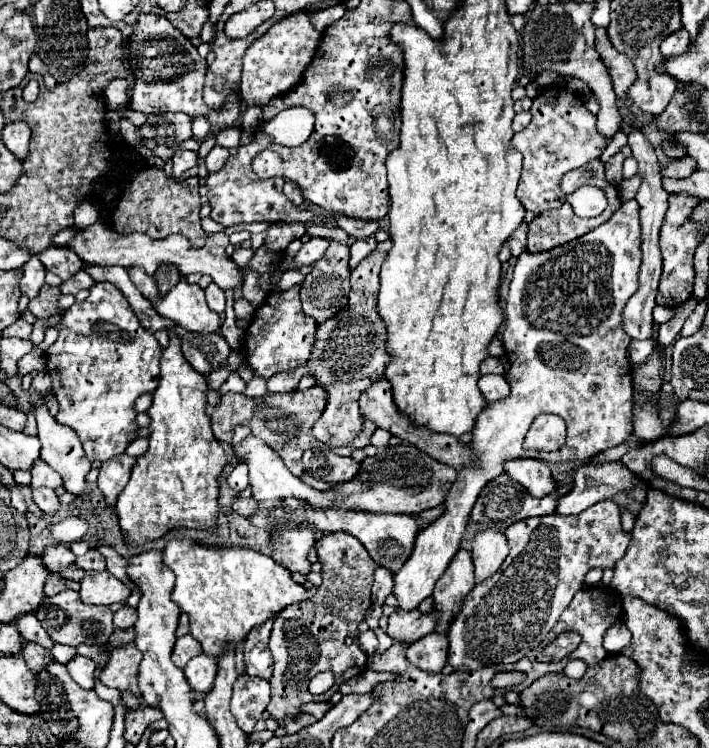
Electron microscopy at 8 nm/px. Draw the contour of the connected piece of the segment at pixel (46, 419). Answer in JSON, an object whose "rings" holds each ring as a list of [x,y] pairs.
{"rings":[[[44,404],[36,406],[34,410],[36,414],[36,422],[38,422],[38,440],[42,444],[42,450],[40,450],[40,458],[52,466],[64,480],[64,488],[68,492],[72,492],[74,496],[80,496],[84,498],[86,496],[86,474],[90,472],[90,460],[84,456],[84,450],[82,450],[82,444],[78,440],[78,436],[74,434],[74,430],[70,430],[68,426],[62,426],[58,424],[50,414],[48,414],[48,408]]]}

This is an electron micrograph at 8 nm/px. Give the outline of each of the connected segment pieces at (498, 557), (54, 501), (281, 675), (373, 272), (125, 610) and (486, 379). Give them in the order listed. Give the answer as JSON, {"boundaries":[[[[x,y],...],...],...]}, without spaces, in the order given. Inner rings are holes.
{"boundaries":[[[[486,528],[474,536],[472,542],[472,560],[476,568],[476,584],[482,584],[508,554],[508,540],[496,528]]],[[[52,488],[32,490],[32,496],[34,496],[34,502],[40,506],[42,512],[56,514],[60,510],[60,500],[58,500],[58,496],[56,496],[56,492]]],[[[324,534],[316,540],[318,562],[322,564],[322,584],[318,592],[306,602],[294,602],[274,618],[270,634],[270,652],[274,656],[274,674],[270,678],[272,700],[268,704],[270,718],[266,730],[274,732],[288,716],[296,716],[306,702],[328,702],[340,684],[366,670],[368,656],[358,644],[358,624],[364,620],[366,610],[372,606],[370,588],[374,582],[376,562],[368,556],[366,548],[350,534]],[[318,672],[334,672],[334,686],[320,696],[308,692],[308,682]]],[[[390,238],[380,242],[378,248],[366,260],[362,260],[358,268],[352,270],[348,304],[342,306],[342,310],[338,310],[330,320],[318,324],[310,362],[306,362],[306,366],[300,366],[298,370],[286,370],[282,374],[274,374],[274,378],[268,378],[270,392],[286,392],[286,382],[292,382],[294,386],[294,382],[300,382],[300,378],[304,376],[316,378],[316,384],[322,386],[328,394],[328,406],[312,426],[312,434],[326,446],[352,446],[364,426],[364,418],[358,412],[358,398],[374,382],[386,378],[384,370],[390,362],[390,354],[386,350],[386,324],[378,314],[376,294],[380,266],[390,248]]],[[[124,604],[118,612],[114,612],[114,626],[116,628],[128,628],[128,626],[134,626],[134,622],[136,622],[136,608]]],[[[486,374],[486,376],[480,376],[478,380],[478,388],[480,392],[484,394],[484,398],[492,404],[500,398],[506,398],[510,394],[510,386],[506,382],[504,376],[498,376],[498,374]]]]}

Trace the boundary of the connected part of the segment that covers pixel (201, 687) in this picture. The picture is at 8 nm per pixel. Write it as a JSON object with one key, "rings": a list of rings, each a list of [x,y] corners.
{"rings":[[[202,652],[186,664],[184,674],[186,674],[186,680],[192,690],[206,694],[212,688],[212,682],[216,676],[216,660],[210,658],[210,654]]]}

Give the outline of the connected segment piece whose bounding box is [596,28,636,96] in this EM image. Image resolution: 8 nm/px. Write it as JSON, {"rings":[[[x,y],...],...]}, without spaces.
{"rings":[[[596,28],[596,50],[602,56],[606,68],[610,72],[610,76],[612,76],[616,94],[618,96],[626,96],[628,88],[636,80],[636,72],[634,72],[632,62],[624,54],[614,50],[614,46],[610,44],[604,28]]]}

